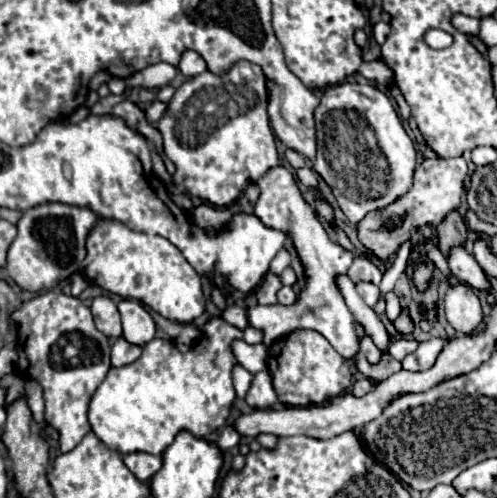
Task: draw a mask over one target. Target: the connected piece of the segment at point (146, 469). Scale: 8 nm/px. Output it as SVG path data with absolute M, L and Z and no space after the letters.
M132 452L124 456L124 464L138 480L146 482L162 468L162 456L154 456L146 452Z

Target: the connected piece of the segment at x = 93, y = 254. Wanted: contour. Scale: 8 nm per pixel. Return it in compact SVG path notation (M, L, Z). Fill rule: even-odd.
M108 218L96 220L86 238L82 270L92 284L122 298L140 300L168 320L190 324L204 312L200 274L190 266L182 252L166 238L130 230L124 222Z

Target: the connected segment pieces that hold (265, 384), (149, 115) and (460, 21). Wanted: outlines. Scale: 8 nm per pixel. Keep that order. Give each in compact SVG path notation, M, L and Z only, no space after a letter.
M258 372L254 376L252 388L246 394L246 404L256 408L256 410L266 410L266 408L272 408L276 404L276 400L278 400L278 396L274 392L270 374L268 372Z
M154 100L154 102L144 110L148 124L156 124L156 122L162 118L164 112L166 112L166 104L160 102L160 100Z
M456 14L452 18L452 26L470 36L478 36L478 32L480 32L480 20L472 18L472 16L464 16L464 14Z

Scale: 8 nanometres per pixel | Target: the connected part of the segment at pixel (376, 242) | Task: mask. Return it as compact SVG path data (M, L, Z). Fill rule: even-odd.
M464 158L424 160L414 172L414 184L406 192L406 196L398 198L386 208L368 212L356 224L358 240L374 258L386 262L412 236L412 234L398 234L398 232L416 232L422 226L438 226L452 210L460 206L466 176L468 176L468 164Z

